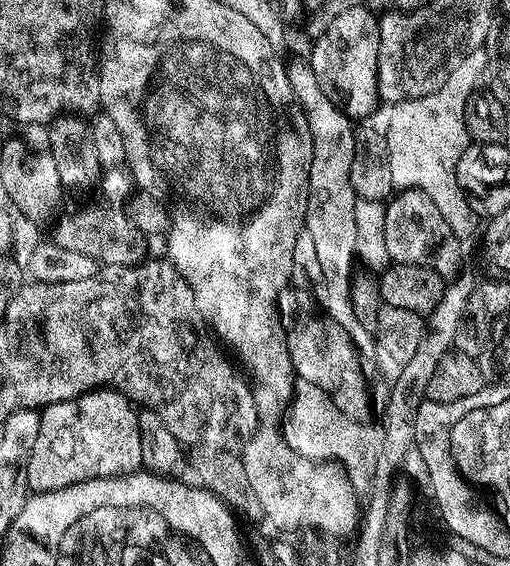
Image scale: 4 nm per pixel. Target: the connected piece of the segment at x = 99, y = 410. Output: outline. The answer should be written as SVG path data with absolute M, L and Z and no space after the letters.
M99 388L95 392L88 392L74 400L67 402L55 402L47 405L46 408L40 409L38 433L35 434L35 446L31 450L31 454L27 458L27 488L30 493L50 492L51 490L63 490L72 484L79 482L87 482L88 480L99 480L106 476L130 476L133 472L141 468L141 455L143 449L139 447L139 422L137 421L137 412L131 401L122 394L122 392L114 392L112 388Z

